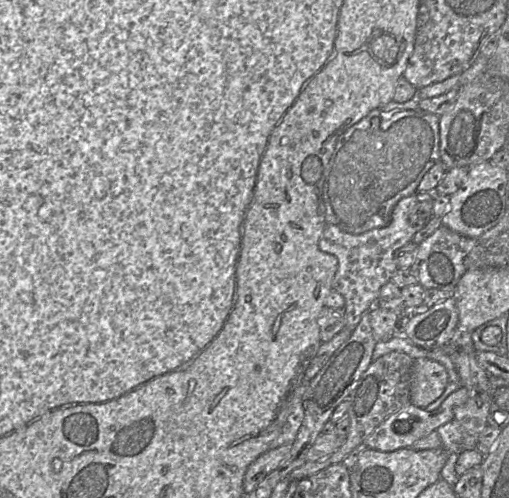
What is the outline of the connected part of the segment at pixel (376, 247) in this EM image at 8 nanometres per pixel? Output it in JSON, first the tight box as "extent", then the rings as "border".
{"extent":[319,192,434,332],"border":[[[417,192],[402,198],[394,207],[391,220],[387,226],[375,228],[362,234],[350,234],[341,230],[337,225],[327,224],[319,240],[321,251],[333,254],[338,259],[338,269],[332,281],[332,287],[345,299],[346,328],[353,332],[361,321],[363,313],[372,309],[379,297],[383,285],[390,281],[394,272],[398,269],[395,261],[395,252],[399,248],[412,241],[416,232],[421,230],[433,216],[434,193]]]}

